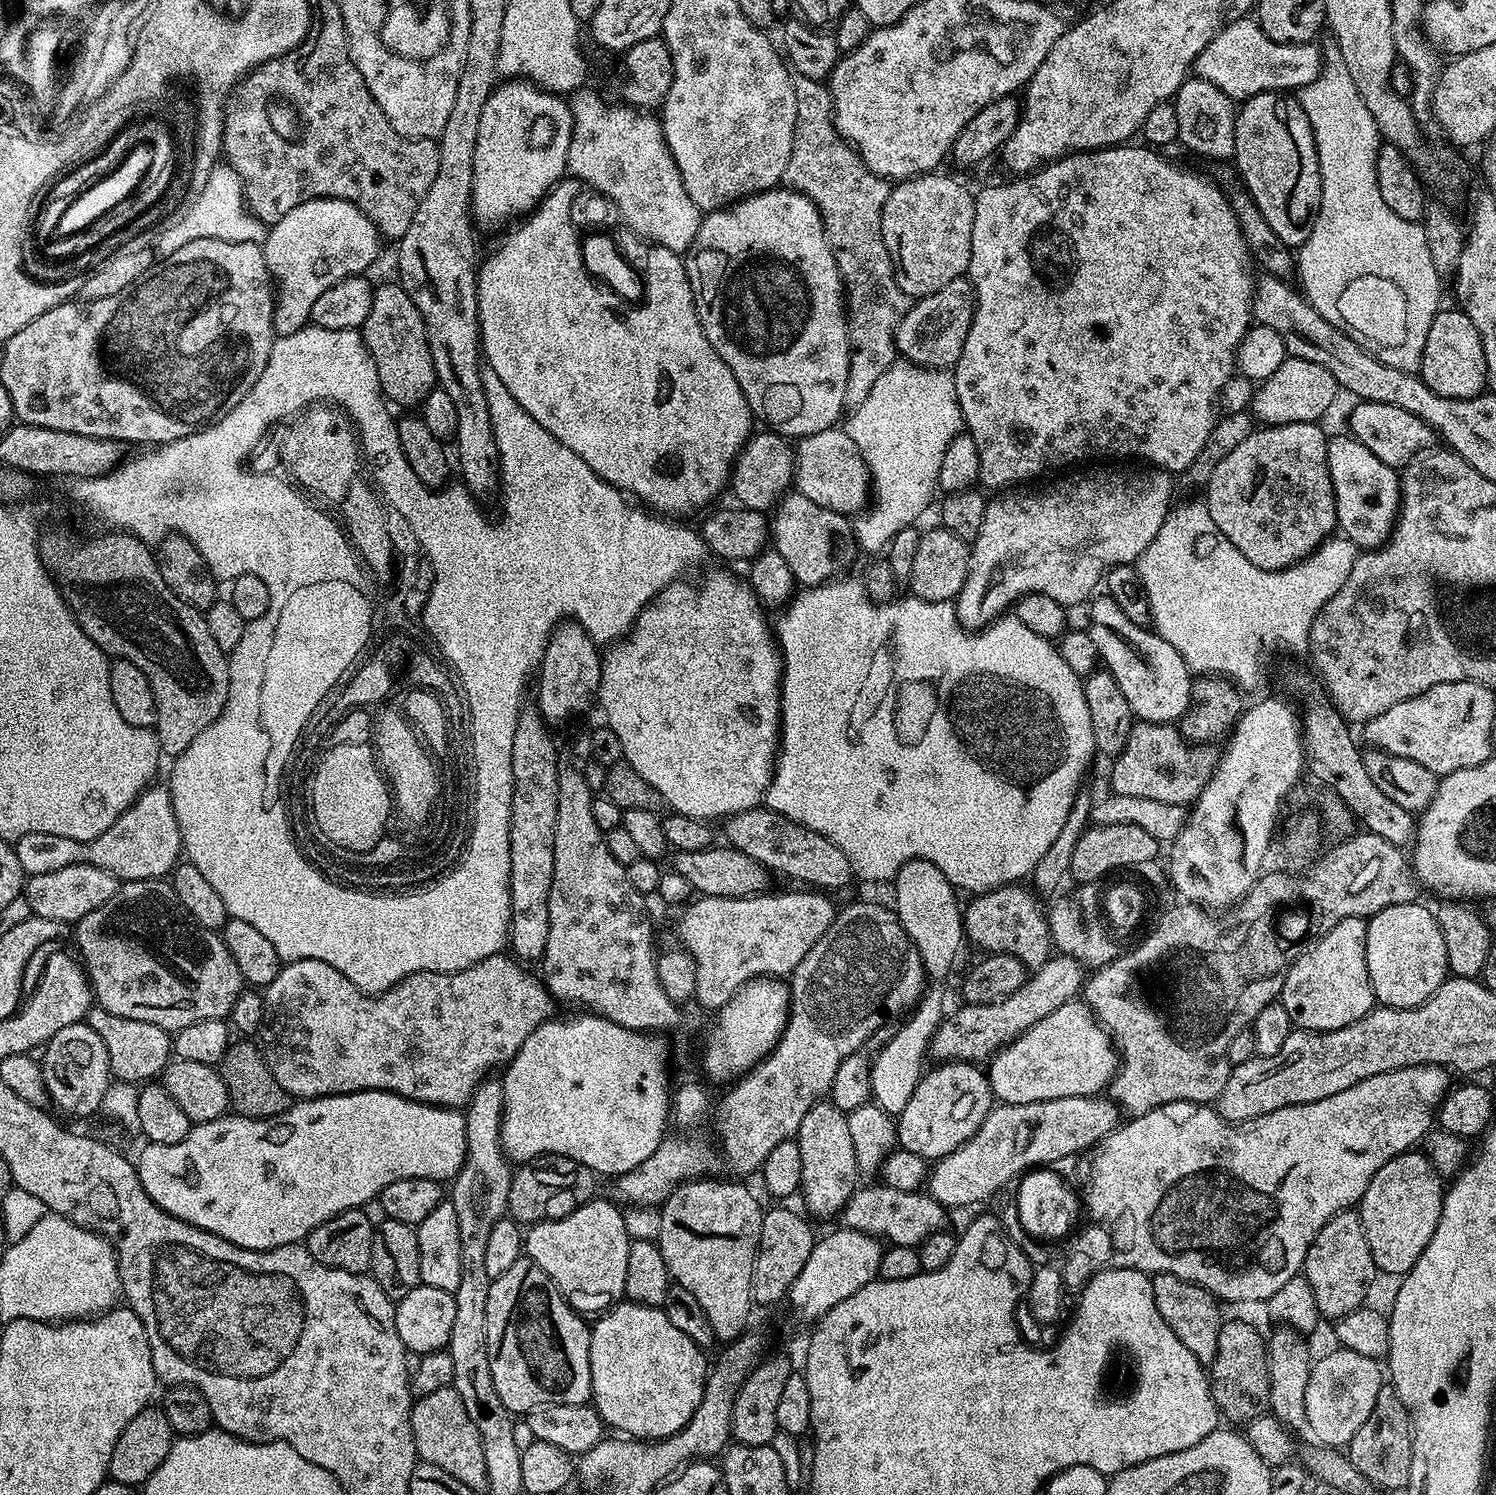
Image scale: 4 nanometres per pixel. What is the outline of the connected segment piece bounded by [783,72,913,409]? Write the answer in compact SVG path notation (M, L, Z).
M792 72L792 85L798 114L783 183L816 203L828 244L838 262L846 297L848 342L852 345L844 403L854 409L866 402L874 382L886 374L890 365L897 363L896 331L913 306L902 286L898 286L892 259L882 238L882 206L886 206L893 185L860 163L855 148L841 138L832 121L832 96L821 81Z

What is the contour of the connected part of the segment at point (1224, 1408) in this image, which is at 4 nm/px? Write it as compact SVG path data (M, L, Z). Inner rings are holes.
M1225 1319L1218 1334L1218 1354L1210 1366L1212 1397L1221 1417L1236 1426L1247 1426L1251 1420L1269 1411L1270 1374L1265 1337L1244 1320Z

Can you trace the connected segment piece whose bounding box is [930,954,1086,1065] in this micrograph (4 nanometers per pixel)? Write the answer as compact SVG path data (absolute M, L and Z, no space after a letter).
M1063 954L1049 955L1047 962L1042 967L1035 969L1025 980L1024 985L1018 990L1014 990L1014 994L989 1004L964 1002L961 1003L962 1006L957 1012L949 1011L933 1035L930 1047L931 1059L934 1058L933 1061L936 1062L963 1062L974 1065L979 1065L980 1060L991 1061L992 1057L1005 1044L1012 1043L1026 1030L1030 1030L1030 1026L1042 1022L1042 1018L1046 1018L1046 1014L1054 1014L1054 1010L1058 1010L1058 1006L1069 1004L1072 1000L1077 999L1081 995L1085 983L1086 967L1083 962Z

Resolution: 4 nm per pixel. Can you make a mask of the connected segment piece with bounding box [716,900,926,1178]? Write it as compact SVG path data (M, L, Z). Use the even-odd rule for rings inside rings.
M856 900L853 904L848 904L845 908L841 907L837 911L834 922L826 930L826 934L822 934L822 938L818 938L818 942L814 942L814 946L810 946L810 954L806 954L806 958L802 958L802 962L798 962L798 966L792 972L790 977L790 1015L784 1032L780 1036L779 1042L772 1047L772 1051L751 1069L747 1074L741 1075L735 1081L736 1084L724 1097L720 1100L720 1105L716 1108L716 1136L720 1139L720 1152L724 1155L724 1160L737 1172L737 1177L748 1178L752 1171L763 1169L766 1154L770 1154L770 1150L774 1150L774 1146L778 1146L778 1142L786 1142L795 1137L796 1131L802 1126L802 1118L813 1108L821 1098L829 1095L832 1083L834 1082L834 1074L838 1070L838 1066L846 1058L850 1058L850 1054L861 1051L864 1043L878 1031L879 1028L885 1027L886 1021L884 1016L888 1016L891 1012L900 1012L903 1008L912 1010L920 1001L926 989L926 977L923 962L920 960L919 951L912 944L912 940L907 936L906 930L896 918L896 913L886 903L875 904L872 900Z

